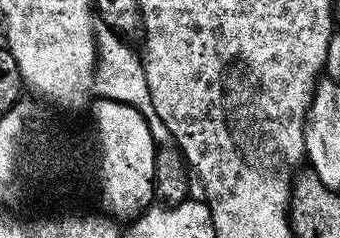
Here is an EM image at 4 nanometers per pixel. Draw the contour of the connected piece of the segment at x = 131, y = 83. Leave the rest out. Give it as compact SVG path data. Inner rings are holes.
M103 24L97 27L97 62L93 81L93 93L99 99L132 105L146 120L157 147L171 147L173 145L172 133L154 109L154 102L150 97L149 84L146 83L144 63L137 51L135 54L128 45L130 44L113 29Z

